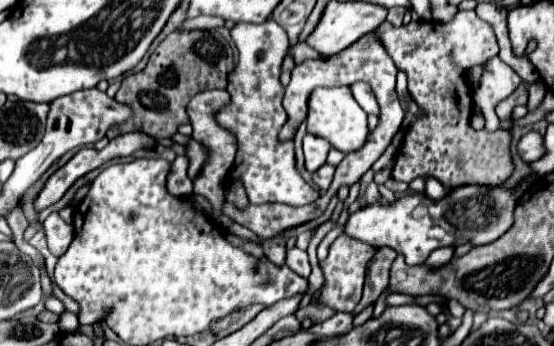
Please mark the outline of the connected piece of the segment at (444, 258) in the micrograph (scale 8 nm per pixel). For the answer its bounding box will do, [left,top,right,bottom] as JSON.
[423,248,455,270]

